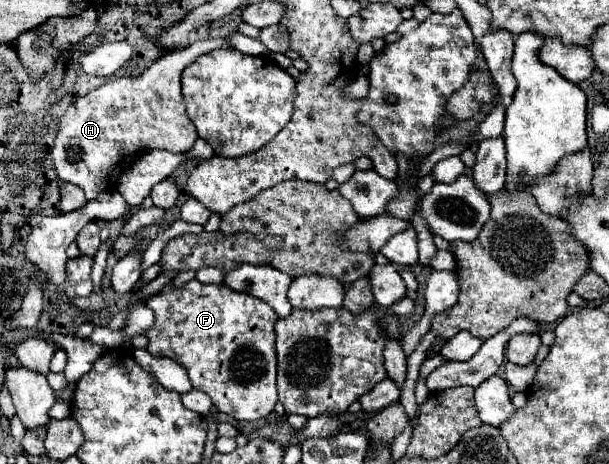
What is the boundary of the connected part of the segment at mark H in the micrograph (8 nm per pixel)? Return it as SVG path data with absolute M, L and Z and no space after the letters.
M226 38L194 40L192 46L166 52L150 68L138 76L114 78L86 96L74 100L60 118L52 158L60 180L80 186L86 198L96 198L108 184L116 184L118 176L130 162L150 150L170 150L174 154L188 152L198 134L194 122L186 114L180 92L180 74L200 54L230 46Z

